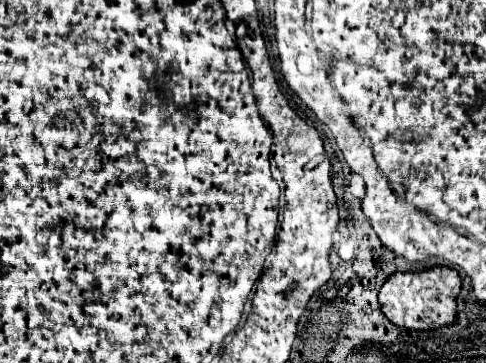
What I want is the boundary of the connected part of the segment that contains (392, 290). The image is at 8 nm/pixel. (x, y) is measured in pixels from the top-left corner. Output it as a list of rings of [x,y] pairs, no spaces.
[[[434,267],[422,273],[396,273],[380,289],[382,313],[398,327],[412,331],[430,331],[452,325],[456,321],[456,297],[462,281],[458,271],[448,267]]]

